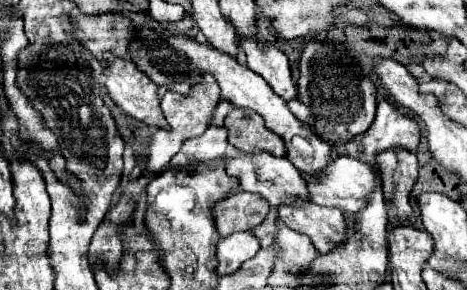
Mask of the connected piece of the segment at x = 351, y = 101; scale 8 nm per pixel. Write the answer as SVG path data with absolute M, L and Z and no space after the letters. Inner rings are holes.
M311 40L305 44L301 52L301 58L299 58L301 76L297 80L299 102L303 102L311 110L313 118L317 120L313 126L315 132L329 144L337 140L345 142L335 134L331 134L335 124L345 124L349 126L347 132L361 134L371 126L375 118L377 86L373 84L373 80L369 80L369 74L363 70L363 64L359 62L365 62L365 58L359 56L355 50L349 50L329 40ZM327 122L331 128L327 128Z

